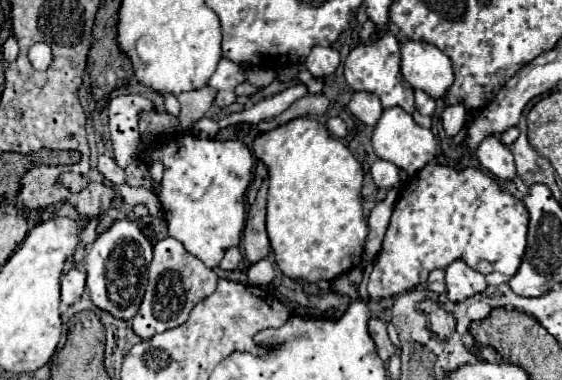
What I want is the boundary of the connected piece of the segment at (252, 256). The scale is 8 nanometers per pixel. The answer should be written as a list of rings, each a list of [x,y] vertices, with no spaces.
[[[267,178],[263,180],[255,202],[249,206],[247,224],[243,232],[245,258],[253,264],[269,254],[269,238],[265,230],[265,202],[267,202]]]

